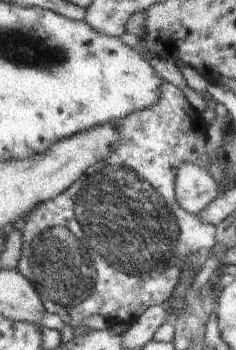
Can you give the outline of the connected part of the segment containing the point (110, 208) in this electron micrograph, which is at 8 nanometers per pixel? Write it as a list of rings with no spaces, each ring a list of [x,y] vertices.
[[[164,80],[161,82],[161,96],[157,104],[132,112],[120,119],[117,125],[119,126],[119,142],[117,142],[117,148],[111,152],[111,156],[107,160],[100,160],[93,164],[93,166],[89,166],[59,196],[56,196],[53,200],[42,202],[37,208],[34,208],[28,214],[25,226],[22,229],[23,252],[16,270],[33,284],[35,292],[39,295],[46,312],[59,315],[64,324],[68,324],[74,329],[77,328],[77,330],[83,330],[81,325],[83,325],[84,318],[95,315],[103,316],[105,320],[112,323],[119,322],[127,326],[132,325],[147,308],[163,304],[163,302],[167,302],[167,300],[172,298],[173,290],[175,290],[177,283],[181,279],[185,260],[190,255],[206,252],[208,248],[214,247],[215,243],[217,243],[217,238],[215,238],[216,225],[203,222],[196,214],[183,210],[175,198],[175,176],[179,164],[193,162],[193,164],[197,164],[203,169],[208,169],[209,167],[208,155],[205,152],[208,123],[201,113],[191,106],[177,86]]]

